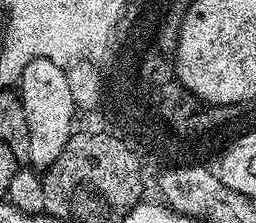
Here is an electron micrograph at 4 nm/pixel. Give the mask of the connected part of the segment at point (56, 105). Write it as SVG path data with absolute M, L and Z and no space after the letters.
M37 58L24 68L20 79L20 93L24 104L24 116L28 120L28 134L32 136L28 147L29 165L42 172L51 166L64 152L71 134L76 130L76 118L70 114L70 94L62 74L58 73L58 64L47 58Z

